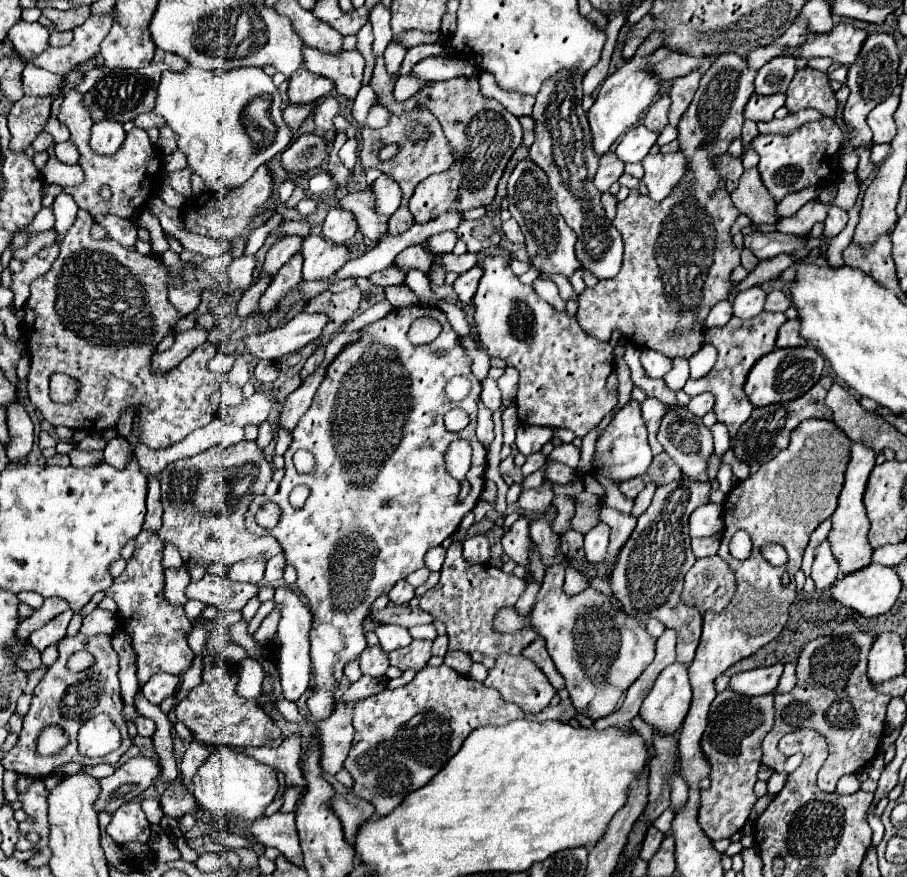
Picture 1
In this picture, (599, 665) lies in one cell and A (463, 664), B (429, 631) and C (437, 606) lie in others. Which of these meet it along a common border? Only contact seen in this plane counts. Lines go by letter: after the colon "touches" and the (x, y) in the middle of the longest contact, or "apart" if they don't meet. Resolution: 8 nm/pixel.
A: apart
B: apart
C: touches (513, 632)

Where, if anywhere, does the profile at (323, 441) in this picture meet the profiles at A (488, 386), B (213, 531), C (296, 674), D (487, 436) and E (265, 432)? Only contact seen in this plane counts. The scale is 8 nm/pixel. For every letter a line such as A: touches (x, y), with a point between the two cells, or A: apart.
A: touches (481, 392)
B: touches (257, 534)
C: touches (309, 640)
D: touches (475, 428)
E: apart

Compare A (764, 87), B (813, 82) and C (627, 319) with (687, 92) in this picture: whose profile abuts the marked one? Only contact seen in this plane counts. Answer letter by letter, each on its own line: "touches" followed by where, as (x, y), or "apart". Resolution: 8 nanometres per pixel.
A: apart
B: apart
C: touches (691, 100)

